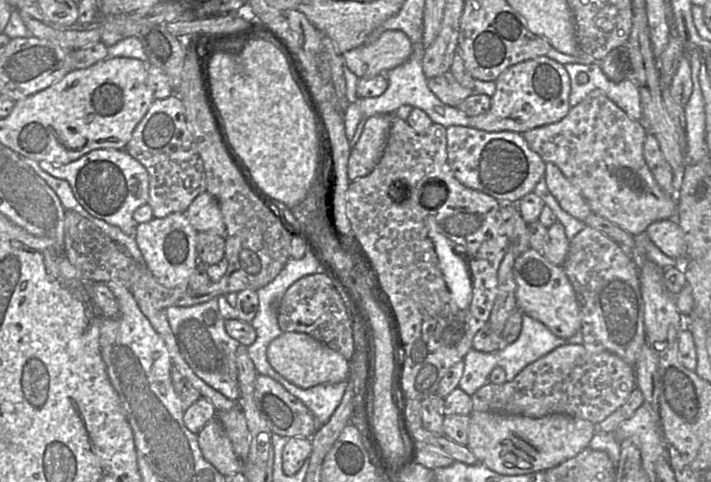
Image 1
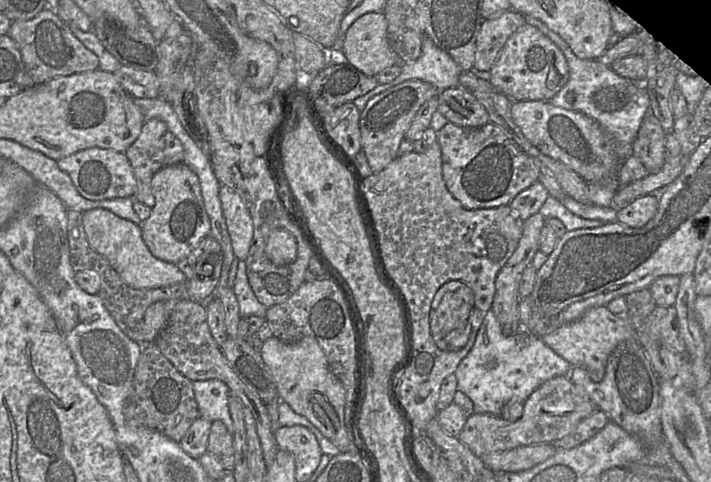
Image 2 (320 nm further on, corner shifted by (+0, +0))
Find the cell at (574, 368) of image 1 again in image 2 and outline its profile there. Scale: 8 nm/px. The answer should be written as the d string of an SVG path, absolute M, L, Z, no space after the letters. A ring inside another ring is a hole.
M557 376L544 382L526 399L523 403L523 413L517 421L510 422L500 415L473 413L466 419L458 439L479 458L485 454L503 452L520 446L553 443L573 432L583 419L597 410L599 410L597 405L588 394L573 384L569 376Z

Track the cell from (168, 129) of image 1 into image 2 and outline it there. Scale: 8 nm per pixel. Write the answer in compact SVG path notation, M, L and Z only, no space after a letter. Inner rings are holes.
M156 118L147 120L135 142L125 151L137 184L134 199L149 208L155 205L155 198L151 192L151 181L153 175L160 169L183 163L184 149L181 142L168 130L166 124Z

